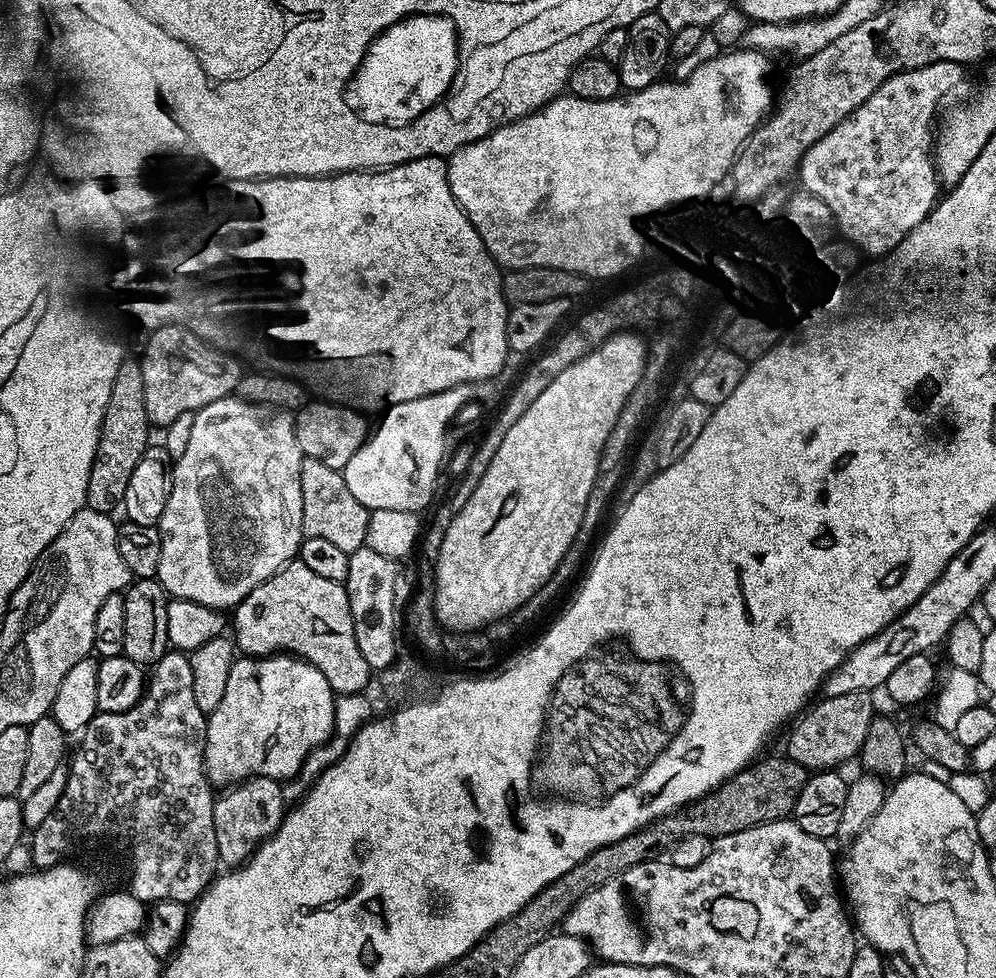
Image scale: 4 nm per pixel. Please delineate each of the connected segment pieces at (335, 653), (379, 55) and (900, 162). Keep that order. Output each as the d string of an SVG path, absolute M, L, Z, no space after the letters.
M298 558L279 568L273 576L266 578L266 582L254 586L254 590L242 598L242 602L231 613L230 632L237 649L244 656L298 656L307 664L313 664L322 670L322 678L330 682L333 693L341 696L364 692L368 679L371 681L374 676L374 670L366 658L362 658L362 650L358 650L358 642L354 639L354 618L350 614L348 591L343 584L330 582L327 578L314 574L314 570L310 570Z
M410 15L385 27L371 41L368 52L352 76L353 89L372 88L371 107L394 108L436 101L442 91L443 74L455 76L460 68L460 39L454 22L437 15Z
M939 60L925 68L909 68L892 76L862 106L858 106L830 134L826 134L800 159L798 177L803 191L814 194L830 206L830 214L835 231L843 239L855 246L865 257L883 258L897 248L932 212L942 192L940 177L936 175L934 159L934 125L941 111L940 99L951 88L956 88L964 80L965 65L949 60Z

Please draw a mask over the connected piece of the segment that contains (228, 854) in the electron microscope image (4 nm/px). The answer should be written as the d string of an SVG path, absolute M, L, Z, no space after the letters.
M251 776L240 784L225 788L213 799L214 838L218 840L218 858L225 869L247 864L252 853L280 828L286 815L285 785L274 778Z

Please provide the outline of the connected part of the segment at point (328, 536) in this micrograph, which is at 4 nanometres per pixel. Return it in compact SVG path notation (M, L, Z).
M304 457L300 471L302 482L302 526L307 538L323 538L338 550L353 552L365 547L366 526L370 509L362 506L354 494L350 494L350 486L346 486L341 469L331 468L318 462L318 458Z

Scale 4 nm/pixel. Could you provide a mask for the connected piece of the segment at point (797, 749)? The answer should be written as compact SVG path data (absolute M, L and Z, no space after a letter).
M858 692L837 697L824 696L821 704L813 703L795 721L796 729L788 736L788 759L809 770L836 770L841 767L839 764L847 760L855 761L859 757L862 742L866 742L874 715L871 698L867 692Z

